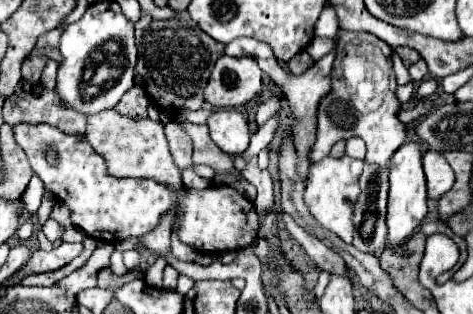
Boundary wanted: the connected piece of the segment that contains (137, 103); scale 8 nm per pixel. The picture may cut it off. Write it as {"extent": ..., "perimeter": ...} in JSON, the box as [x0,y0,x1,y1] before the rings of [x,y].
{"extent":[115,86,147,118],"perimeter":[[[133,86],[123,94],[123,100],[115,106],[115,110],[123,116],[131,118],[145,118],[147,116],[147,96],[141,86]]]}

